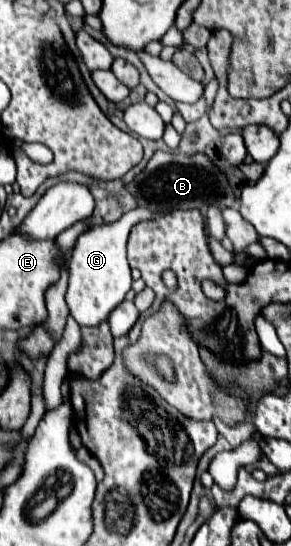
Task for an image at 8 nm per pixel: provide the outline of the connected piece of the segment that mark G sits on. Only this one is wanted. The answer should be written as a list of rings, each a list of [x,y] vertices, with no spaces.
[[[134,208],[126,212],[120,220],[112,224],[90,226],[78,236],[76,246],[72,250],[72,258],[70,258],[70,268],[68,268],[70,280],[68,280],[66,304],[70,308],[70,314],[80,326],[98,326],[124,300],[132,284],[130,266],[126,260],[128,232],[138,222],[152,220],[154,216],[156,214],[146,208]]]

